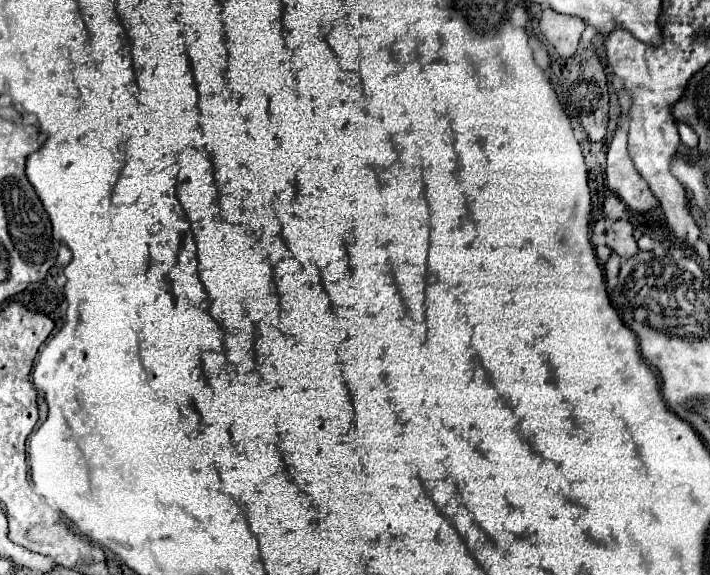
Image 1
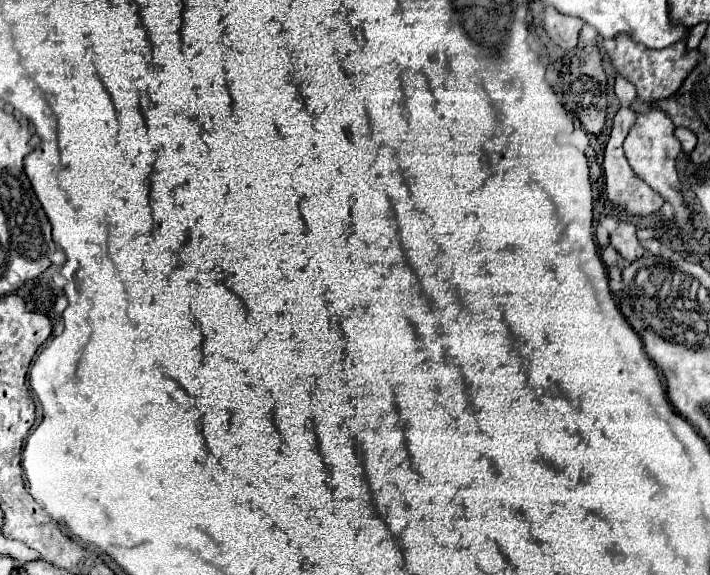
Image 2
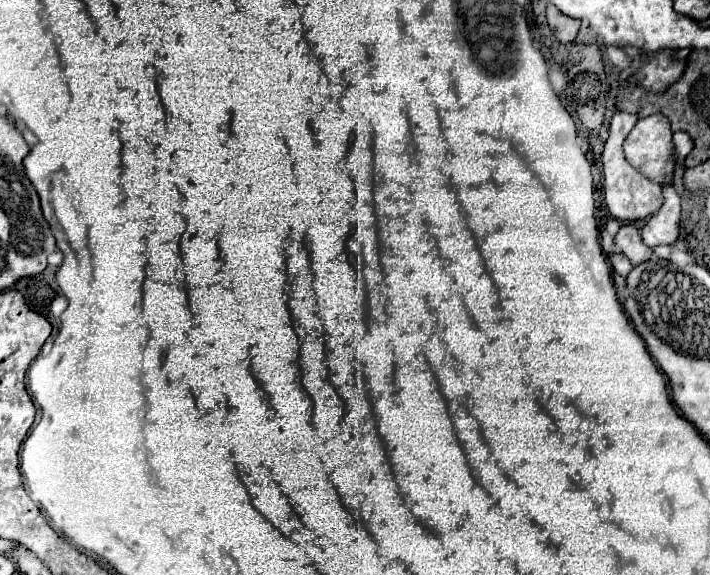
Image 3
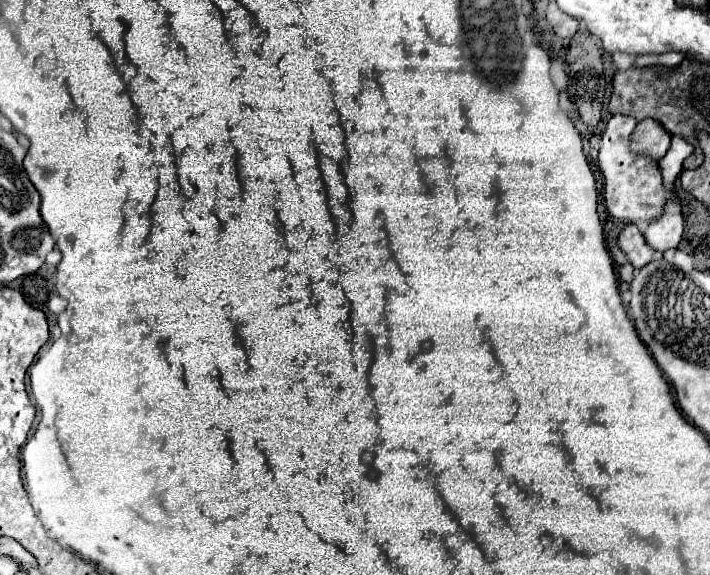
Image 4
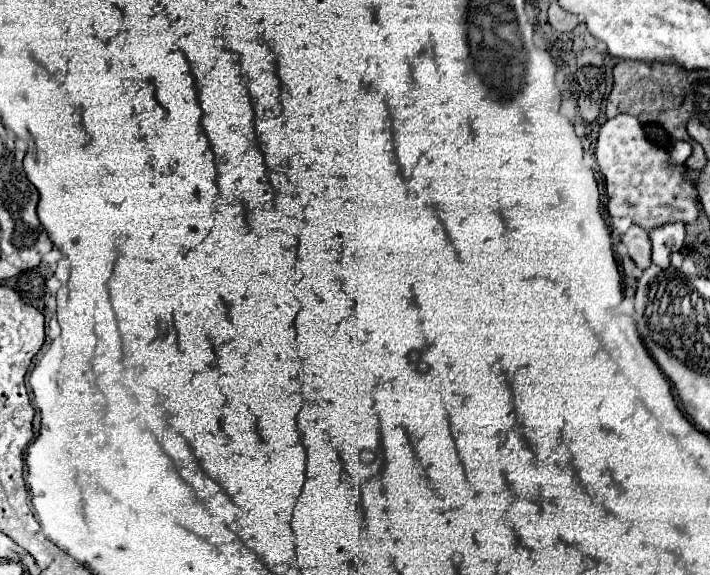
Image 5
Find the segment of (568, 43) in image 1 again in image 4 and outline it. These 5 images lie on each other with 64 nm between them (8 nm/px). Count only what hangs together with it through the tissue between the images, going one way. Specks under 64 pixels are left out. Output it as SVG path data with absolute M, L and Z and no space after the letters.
M554 2L548 4L546 20L552 26L552 30L556 32L556 36L560 36L560 38L570 38L578 30L578 20L572 18L572 16L568 16L568 14L564 14Z

